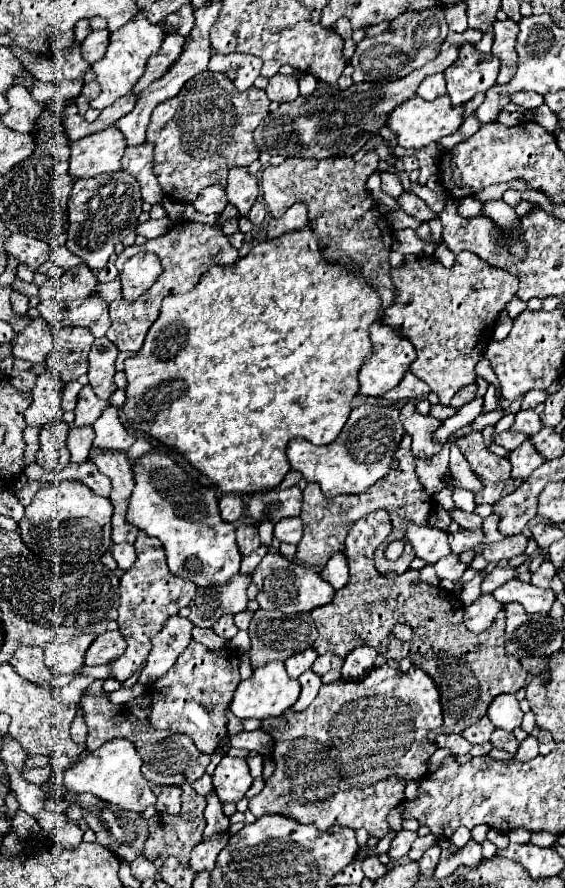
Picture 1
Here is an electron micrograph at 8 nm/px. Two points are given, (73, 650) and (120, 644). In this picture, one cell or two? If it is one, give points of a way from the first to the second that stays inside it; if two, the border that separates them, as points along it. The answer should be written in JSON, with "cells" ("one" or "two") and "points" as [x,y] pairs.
{"cells":"two","points":[[85,665],[84,659],[86,651],[94,642],[94,639],[96,639],[96,635]]}

